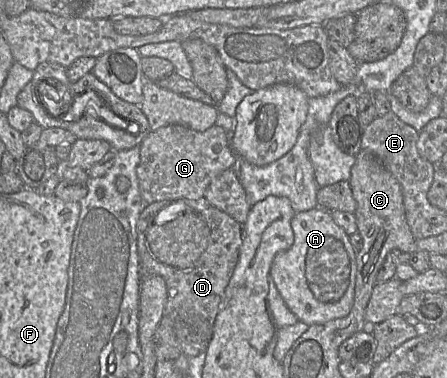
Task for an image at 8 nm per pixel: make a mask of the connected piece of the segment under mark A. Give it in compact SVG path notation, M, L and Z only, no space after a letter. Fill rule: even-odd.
M319 206L295 213L291 220L291 228L294 235L292 246L275 255L269 271L286 306L298 321L308 326L345 317L353 305L356 278L356 252L349 236L333 221L330 211Z

